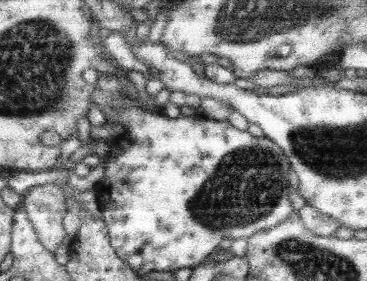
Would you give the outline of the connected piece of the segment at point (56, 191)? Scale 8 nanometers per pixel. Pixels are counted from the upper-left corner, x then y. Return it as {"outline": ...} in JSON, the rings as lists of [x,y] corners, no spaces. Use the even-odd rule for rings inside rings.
{"outline":[[[45,184],[32,187],[21,200],[21,209],[30,223],[38,243],[54,252],[65,237],[62,230],[62,217],[65,211],[65,199],[59,186]]]}

